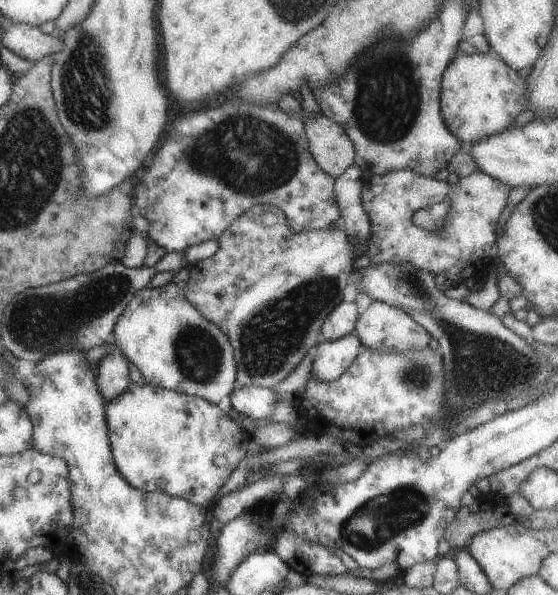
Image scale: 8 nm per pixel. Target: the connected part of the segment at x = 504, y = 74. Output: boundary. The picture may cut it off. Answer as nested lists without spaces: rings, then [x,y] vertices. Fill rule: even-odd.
[[[492,50],[454,58],[441,79],[439,108],[448,130],[461,140],[463,147],[510,127],[526,110],[524,75],[502,60],[496,60]]]

